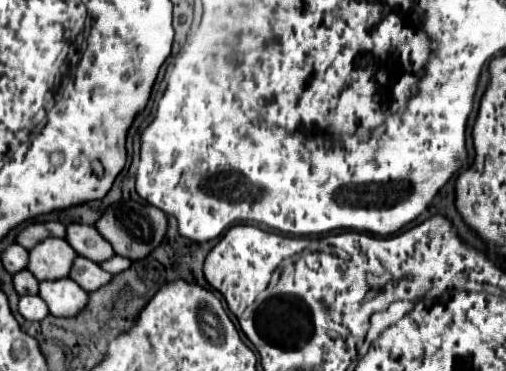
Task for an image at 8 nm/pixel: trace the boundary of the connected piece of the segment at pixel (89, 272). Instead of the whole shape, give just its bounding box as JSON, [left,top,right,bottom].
[70,257,112,293]

